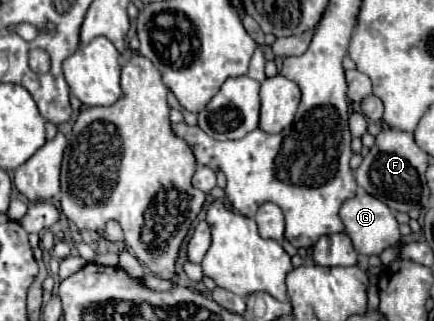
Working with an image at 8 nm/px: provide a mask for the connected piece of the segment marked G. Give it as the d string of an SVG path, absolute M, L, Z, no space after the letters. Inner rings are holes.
M359 191L353 199L347 199L339 211L345 231L353 241L353 247L359 255L381 255L383 249L395 245L401 239L399 233L399 223L393 217L393 213L387 209L387 205L383 205L377 197L371 197L365 191Z

